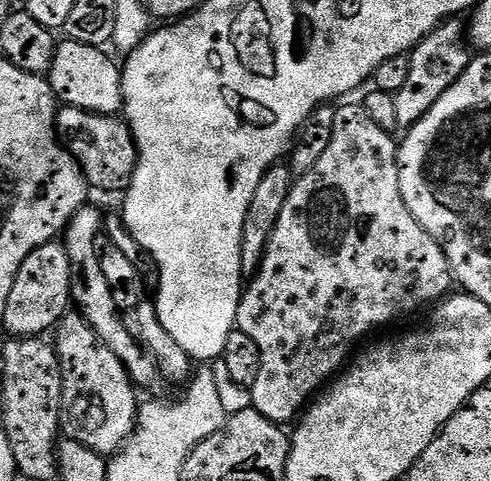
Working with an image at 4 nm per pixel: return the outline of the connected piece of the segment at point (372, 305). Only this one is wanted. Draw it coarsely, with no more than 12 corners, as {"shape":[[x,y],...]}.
{"shape":[[336,111],[237,327],[285,424],[355,342],[453,293],[397,139]]}

